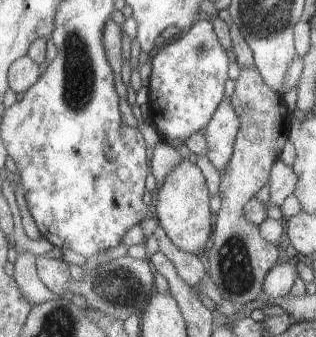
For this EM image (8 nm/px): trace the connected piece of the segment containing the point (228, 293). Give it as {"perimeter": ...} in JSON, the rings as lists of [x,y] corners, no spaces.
{"perimeter":[[[253,66],[253,68],[240,67],[240,70],[240,73],[233,76],[236,81],[236,87],[234,88],[231,102],[233,102],[233,106],[235,106],[235,112],[237,112],[237,116],[239,116],[241,126],[239,126],[239,135],[234,145],[232,160],[227,168],[225,168],[225,172],[221,175],[219,196],[222,198],[222,207],[215,216],[215,226],[212,235],[213,246],[211,246],[206,253],[210,276],[213,278],[217,288],[219,288],[221,298],[229,301],[237,309],[257,300],[257,298],[264,294],[265,280],[269,272],[275,267],[275,264],[277,264],[277,260],[281,258],[281,252],[279,252],[279,248],[277,248],[278,245],[267,242],[267,240],[261,236],[259,225],[253,224],[253,222],[249,222],[249,220],[245,218],[245,206],[247,206],[247,202],[252,200],[255,194],[267,184],[269,174],[271,174],[271,168],[273,168],[273,164],[279,159],[289,139],[290,120],[290,112],[287,110],[282,94],[275,92],[275,90],[267,84],[263,74],[257,69],[257,66]]]}

